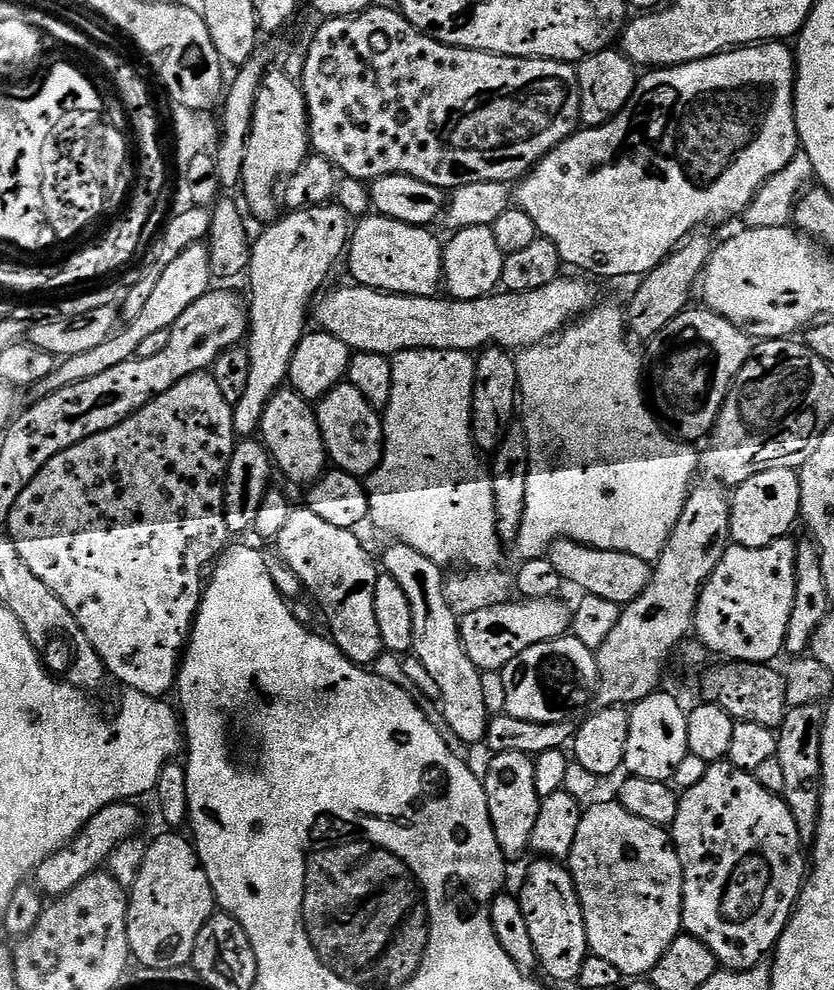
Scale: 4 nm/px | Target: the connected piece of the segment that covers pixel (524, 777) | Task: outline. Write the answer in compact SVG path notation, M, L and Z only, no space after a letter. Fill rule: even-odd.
M497 752L491 759L488 769L482 772L486 806L490 810L494 838L498 838L498 846L502 850L505 861L512 862L523 852L529 851L530 833L534 830L534 822L538 822L538 810L542 797L534 786L536 761L533 757L517 752L514 754Z

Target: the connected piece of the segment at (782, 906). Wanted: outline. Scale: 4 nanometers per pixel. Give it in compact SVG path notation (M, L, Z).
M730 762L710 764L706 774L702 774L702 782L698 782L698 786L683 789L678 814L670 826L670 839L672 845L676 848L684 875L683 931L687 935L698 938L698 942L705 944L714 954L717 965L723 966L729 972L749 972L754 966L765 963L766 957L775 949L782 930L786 930L793 912L796 911L796 901L800 899L800 893L806 879L806 848L801 843L794 815L790 812L790 806L783 796L770 794L770 790L758 786L753 773L745 772L742 768L736 768Z

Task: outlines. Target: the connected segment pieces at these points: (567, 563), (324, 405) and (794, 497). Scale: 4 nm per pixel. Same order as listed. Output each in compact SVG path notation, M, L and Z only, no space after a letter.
M562 539L556 540L546 555L550 562L554 562L554 570L558 570L565 585L573 584L608 604L623 606L634 602L652 580L653 565L634 554L590 548L578 541Z
M350 383L331 388L315 405L316 421L324 439L324 451L337 469L367 478L379 468L384 457L384 421L381 413Z
M775 468L754 474L754 478L735 485L730 499L732 544L741 544L747 548L765 548L775 540L785 539L789 535L788 531L801 519L800 477L791 468Z

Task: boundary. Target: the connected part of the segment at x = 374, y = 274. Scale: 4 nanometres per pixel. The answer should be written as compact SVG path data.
M369 214L359 221L360 224L351 229L350 243L346 249L346 261L348 260L348 272L353 276L357 285L373 288L379 292L396 292L399 296L436 296L438 290L436 287L441 287L442 277L444 275L444 248L442 244L436 241L436 236L427 227L418 224L407 224L406 222L398 222L397 220L391 220L389 216L382 216L379 214Z

